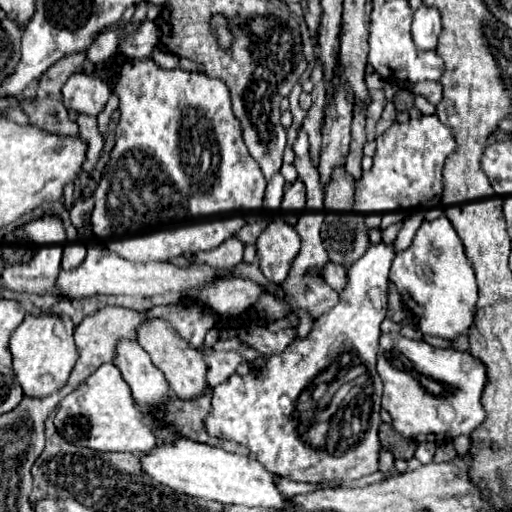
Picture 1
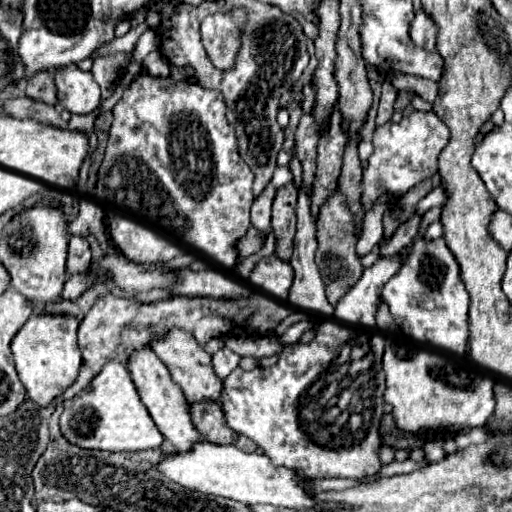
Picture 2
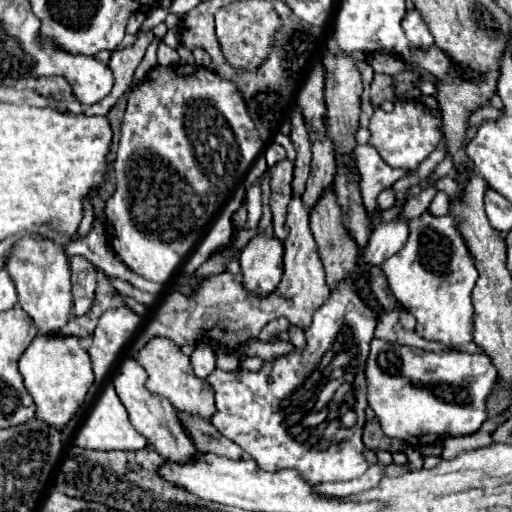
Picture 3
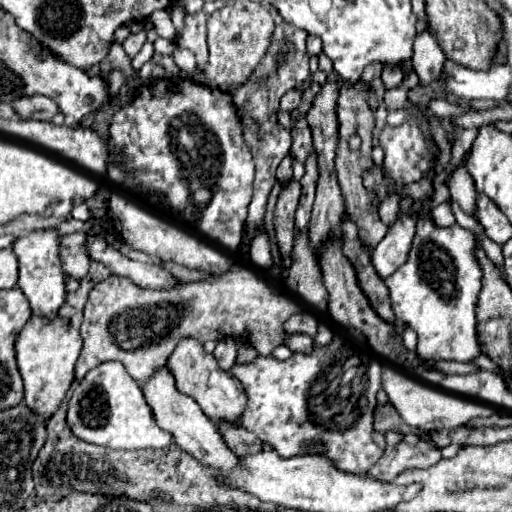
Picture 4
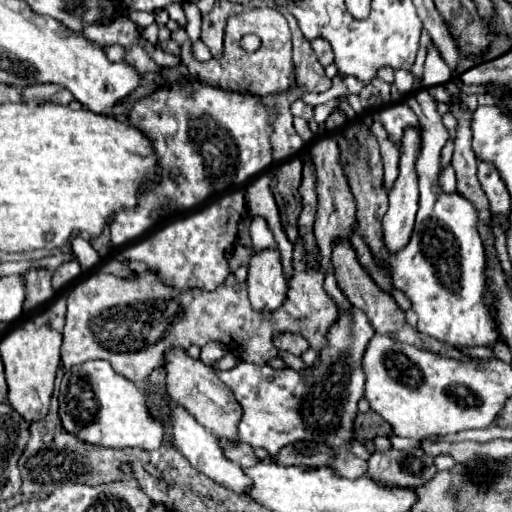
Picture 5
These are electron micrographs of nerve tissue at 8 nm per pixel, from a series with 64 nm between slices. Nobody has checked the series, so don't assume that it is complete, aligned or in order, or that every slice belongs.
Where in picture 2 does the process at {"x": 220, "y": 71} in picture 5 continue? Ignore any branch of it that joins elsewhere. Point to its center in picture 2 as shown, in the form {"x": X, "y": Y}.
{"x": 221, "y": 32}

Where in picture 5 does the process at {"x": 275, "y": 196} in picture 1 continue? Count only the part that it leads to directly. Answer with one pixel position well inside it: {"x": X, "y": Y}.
{"x": 262, "y": 238}

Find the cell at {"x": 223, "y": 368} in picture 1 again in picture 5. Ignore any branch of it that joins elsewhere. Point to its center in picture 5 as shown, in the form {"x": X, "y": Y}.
{"x": 213, "y": 351}

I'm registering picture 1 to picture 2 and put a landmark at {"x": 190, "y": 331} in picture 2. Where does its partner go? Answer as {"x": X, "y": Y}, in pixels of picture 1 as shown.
{"x": 184, "y": 333}

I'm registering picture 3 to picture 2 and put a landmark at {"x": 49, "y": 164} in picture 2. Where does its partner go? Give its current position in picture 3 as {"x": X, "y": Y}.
{"x": 62, "y": 155}

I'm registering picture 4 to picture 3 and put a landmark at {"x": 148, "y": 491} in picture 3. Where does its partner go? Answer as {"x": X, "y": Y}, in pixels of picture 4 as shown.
{"x": 167, "y": 489}

